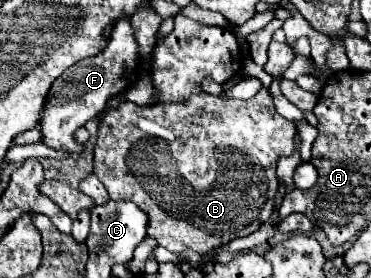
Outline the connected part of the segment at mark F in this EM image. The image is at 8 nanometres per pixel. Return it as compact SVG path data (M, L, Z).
M122 17L114 25L108 47L102 53L98 53L96 57L78 61L60 79L54 81L46 107L42 111L42 119L40 119L44 143L52 149L84 151L84 145L80 141L76 141L76 137L74 137L76 129L84 127L86 121L90 121L94 115L98 115L106 107L108 99L124 93L124 89L136 81L138 59L140 59L140 45L134 37L134 29L130 25L130 19Z

